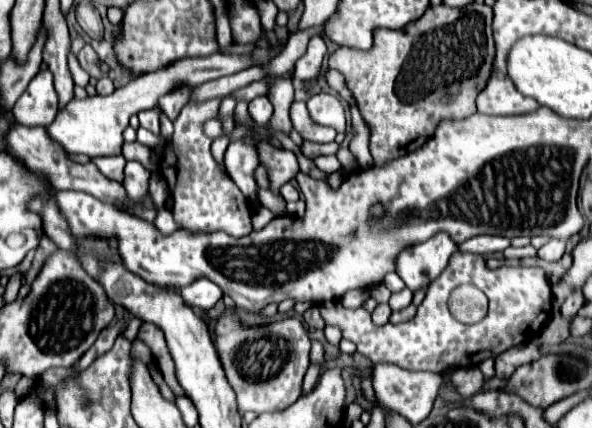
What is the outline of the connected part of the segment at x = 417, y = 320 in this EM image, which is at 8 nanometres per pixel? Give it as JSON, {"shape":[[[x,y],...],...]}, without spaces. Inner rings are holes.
{"shape":[[[455,252],[443,274],[427,286],[425,298],[419,304],[415,318],[409,322],[375,326],[365,308],[349,310],[341,306],[341,302],[325,302],[319,310],[325,324],[337,326],[343,338],[351,340],[357,346],[357,352],[367,356],[373,364],[387,362],[405,370],[445,374],[455,368],[477,366],[487,358],[497,358],[507,348],[535,340],[551,312],[551,286],[539,266],[501,266],[489,270],[483,256]],[[459,284],[473,284],[489,298],[487,316],[473,326],[457,322],[447,308],[447,298]]]}

